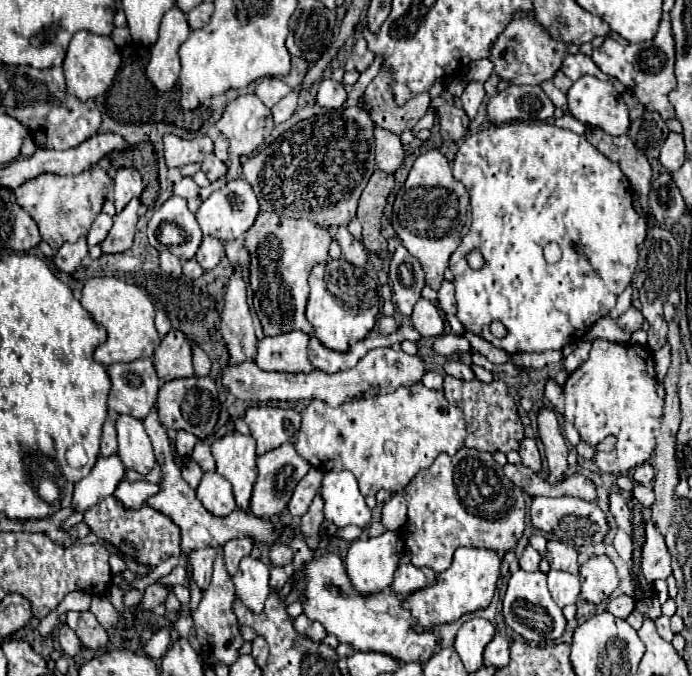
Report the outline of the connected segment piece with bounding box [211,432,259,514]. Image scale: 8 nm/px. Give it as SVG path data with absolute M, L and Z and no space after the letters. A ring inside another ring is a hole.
M227 432L221 440L211 444L213 458L217 462L217 472L233 484L233 496L237 508L251 512L251 490L257 478L255 464L255 440L239 432Z

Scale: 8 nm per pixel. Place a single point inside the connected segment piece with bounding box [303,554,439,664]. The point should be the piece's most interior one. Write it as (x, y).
(378, 623)

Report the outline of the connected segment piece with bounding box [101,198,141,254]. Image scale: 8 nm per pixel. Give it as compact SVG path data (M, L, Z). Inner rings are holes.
M133 198L123 212L113 216L113 228L107 234L107 238L101 242L101 250L103 254L117 254L117 252L125 252L133 246L133 236L135 236L135 224L139 220L137 210L139 210L141 202L137 198Z

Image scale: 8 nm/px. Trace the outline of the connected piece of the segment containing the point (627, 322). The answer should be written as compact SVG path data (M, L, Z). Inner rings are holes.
M633 306L625 314L621 314L619 320L617 320L617 326L623 328L623 330L627 330L627 332L639 330L641 324L643 324L643 314L641 314L641 310L637 310Z

